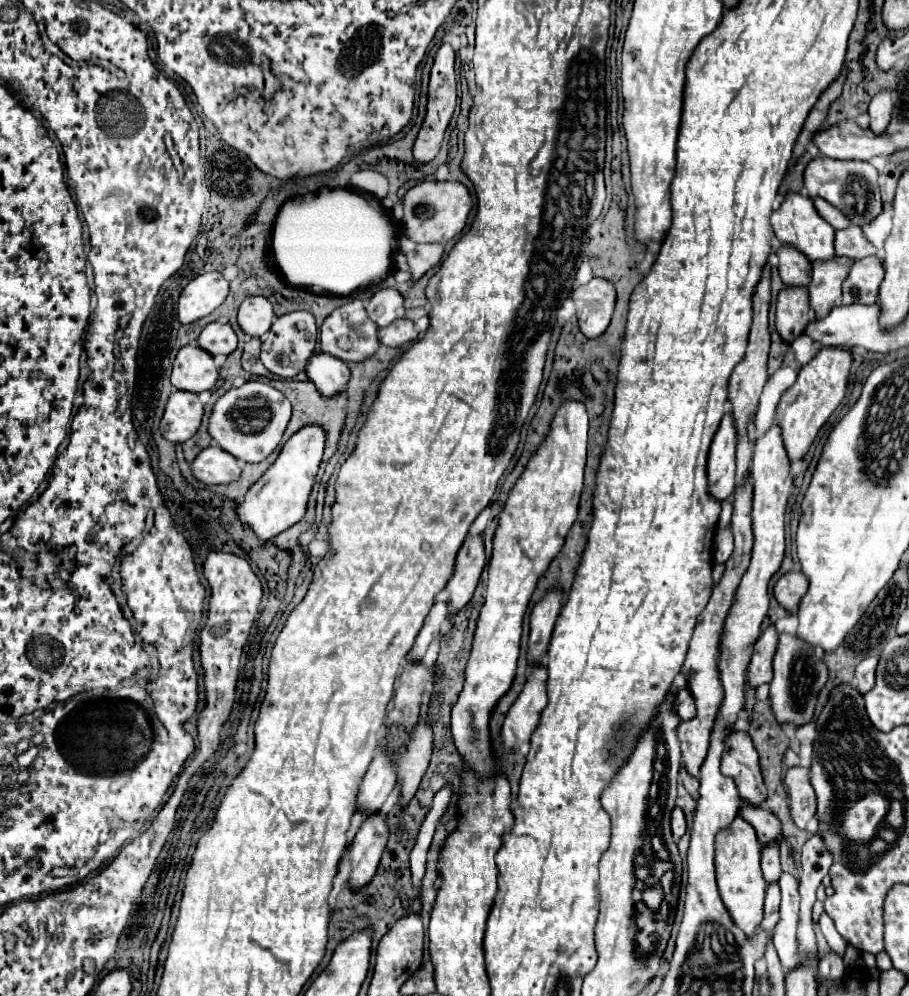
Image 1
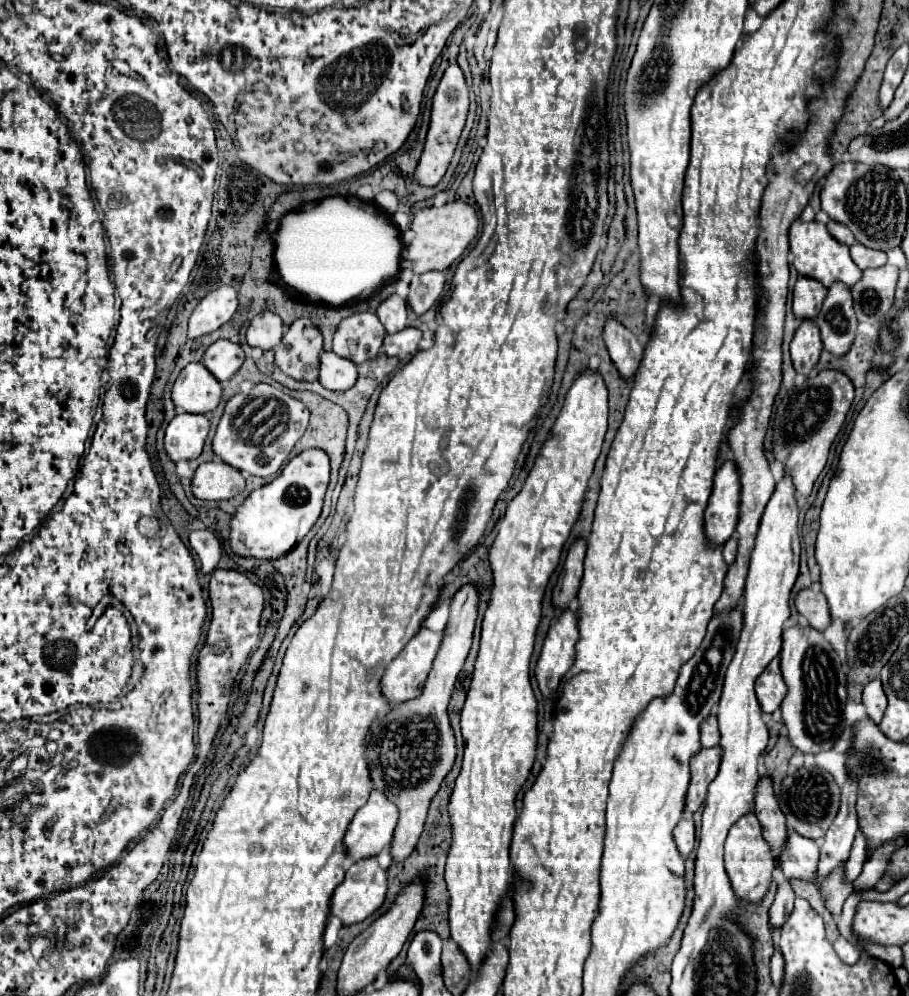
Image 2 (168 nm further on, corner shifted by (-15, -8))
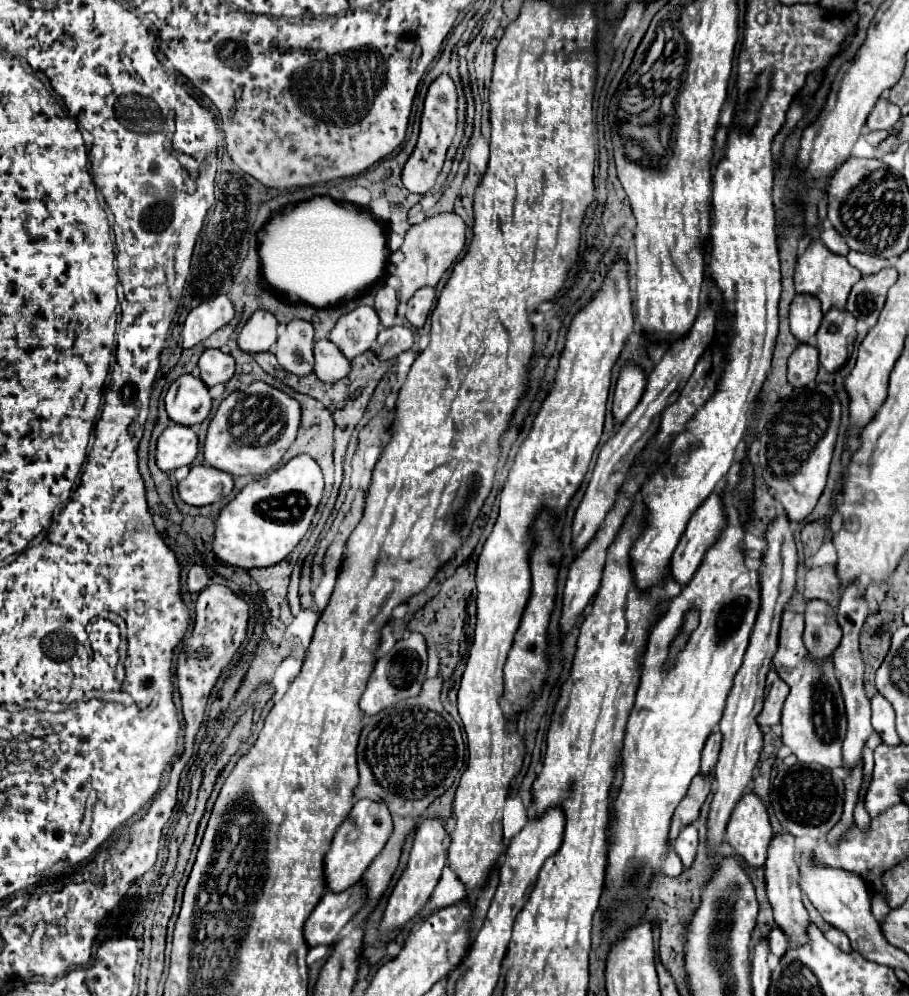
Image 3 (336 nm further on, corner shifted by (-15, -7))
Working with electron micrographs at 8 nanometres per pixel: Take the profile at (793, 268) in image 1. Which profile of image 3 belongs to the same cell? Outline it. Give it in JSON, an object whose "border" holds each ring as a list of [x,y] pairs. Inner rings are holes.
{"border":[[[797,294],[793,298],[789,320],[791,320],[791,332],[799,342],[813,342],[821,318],[823,312],[819,306],[819,298],[813,298],[811,294]]]}

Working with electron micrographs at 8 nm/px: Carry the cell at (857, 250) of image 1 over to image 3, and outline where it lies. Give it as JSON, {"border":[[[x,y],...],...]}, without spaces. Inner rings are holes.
{"border":[[[851,250],[847,254],[847,260],[851,266],[855,266],[861,274],[875,274],[879,270],[883,270],[885,266],[889,266],[889,260],[879,258],[879,256],[871,256],[871,254],[863,254],[863,252],[855,252]]]}

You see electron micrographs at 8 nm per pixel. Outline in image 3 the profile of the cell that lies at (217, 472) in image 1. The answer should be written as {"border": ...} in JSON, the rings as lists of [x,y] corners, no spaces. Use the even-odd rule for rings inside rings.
{"border":[[[193,466],[189,470],[189,476],[179,482],[179,496],[187,504],[193,504],[193,506],[207,506],[207,504],[219,502],[225,496],[229,496],[231,492],[233,492],[233,476],[223,470],[217,470],[213,466]]]}

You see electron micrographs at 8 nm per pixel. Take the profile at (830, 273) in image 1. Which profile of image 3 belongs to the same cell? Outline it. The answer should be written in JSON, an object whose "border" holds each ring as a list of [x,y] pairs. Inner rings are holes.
{"border":[[[831,308],[823,316],[823,322],[815,336],[815,344],[819,350],[821,366],[825,370],[829,372],[839,370],[853,354],[857,340],[855,324],[857,320],[847,310]]]}

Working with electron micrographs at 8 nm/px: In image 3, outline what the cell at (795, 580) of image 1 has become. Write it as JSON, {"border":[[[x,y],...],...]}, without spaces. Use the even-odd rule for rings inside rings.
{"border":[[[809,600],[805,610],[805,632],[803,640],[809,656],[815,662],[829,656],[839,646],[841,630],[837,624],[835,610],[823,600]]]}

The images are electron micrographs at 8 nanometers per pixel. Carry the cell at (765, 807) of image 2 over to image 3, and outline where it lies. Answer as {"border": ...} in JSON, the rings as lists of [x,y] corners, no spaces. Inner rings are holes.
{"border":[[[775,832],[769,842],[767,862],[765,862],[765,882],[767,882],[767,898],[773,906],[775,922],[785,930],[789,936],[789,942],[805,942],[805,928],[809,914],[801,902],[801,890],[799,890],[799,868],[795,864],[795,838],[787,832]]]}

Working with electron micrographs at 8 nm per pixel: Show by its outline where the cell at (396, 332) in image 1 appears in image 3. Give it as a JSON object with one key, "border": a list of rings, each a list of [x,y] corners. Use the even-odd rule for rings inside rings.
{"border":[[[391,326],[379,332],[373,348],[379,360],[395,360],[401,352],[413,348],[413,344],[415,344],[415,336],[409,328]]]}

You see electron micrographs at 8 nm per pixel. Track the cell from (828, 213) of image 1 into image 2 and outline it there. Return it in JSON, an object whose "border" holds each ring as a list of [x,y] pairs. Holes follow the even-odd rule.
{"border":[[[829,221],[829,223],[827,223],[827,229],[829,229],[829,233],[833,235],[833,239],[837,239],[839,243],[843,243],[843,245],[847,245],[847,247],[851,247],[851,245],[855,243],[853,233],[851,233],[845,225],[841,225],[841,223],[837,223],[837,221]]]}

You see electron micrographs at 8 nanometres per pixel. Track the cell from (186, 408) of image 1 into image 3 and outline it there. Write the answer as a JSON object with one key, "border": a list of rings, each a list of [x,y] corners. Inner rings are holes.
{"border":[[[171,424],[157,440],[157,466],[163,472],[171,472],[181,466],[189,466],[199,452],[199,438],[191,426]]]}

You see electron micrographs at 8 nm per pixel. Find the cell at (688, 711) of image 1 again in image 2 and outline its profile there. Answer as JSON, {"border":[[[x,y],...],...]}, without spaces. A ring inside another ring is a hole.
{"border":[[[711,715],[705,723],[703,723],[703,729],[701,729],[701,743],[703,747],[715,747],[719,743],[719,727],[717,727],[717,717]]]}

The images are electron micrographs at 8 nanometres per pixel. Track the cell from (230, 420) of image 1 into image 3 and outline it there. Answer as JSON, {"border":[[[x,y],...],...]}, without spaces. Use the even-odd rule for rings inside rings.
{"border":[[[253,382],[221,402],[209,424],[203,456],[209,466],[233,476],[261,476],[279,464],[285,450],[295,442],[299,426],[301,404],[293,396],[265,382]]]}

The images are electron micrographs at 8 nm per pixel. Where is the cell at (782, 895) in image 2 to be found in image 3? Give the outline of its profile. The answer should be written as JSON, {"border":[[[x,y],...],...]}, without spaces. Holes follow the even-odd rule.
{"border":[[[773,924],[769,932],[769,946],[775,956],[783,956],[783,952],[787,950],[787,934],[777,924]]]}

